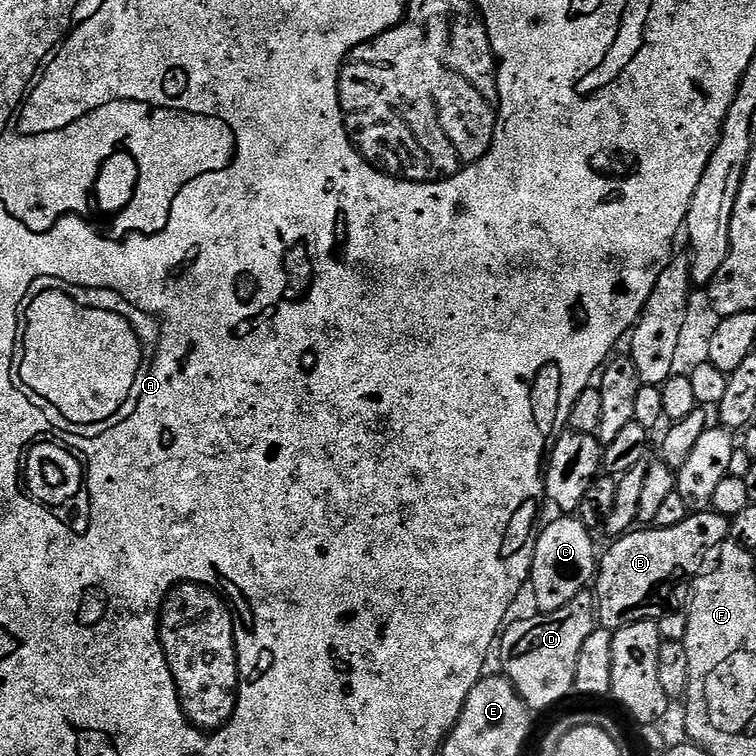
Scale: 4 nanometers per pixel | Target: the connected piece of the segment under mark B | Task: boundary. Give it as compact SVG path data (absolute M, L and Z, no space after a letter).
M709 510L689 513L686 519L677 524L677 526L638 528L617 537L605 556L603 553L594 580L596 613L599 625L616 631L626 627L626 625L632 625L636 621L653 619L656 613L654 613L652 605L656 602L655 592L658 586L673 579L682 578L685 575L688 575L688 578L698 576L707 565L706 558L710 552L717 551L720 545L729 539L730 535L731 521L729 517Z

